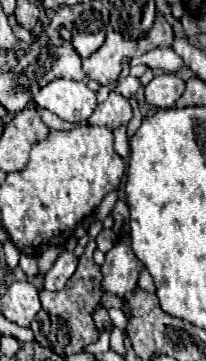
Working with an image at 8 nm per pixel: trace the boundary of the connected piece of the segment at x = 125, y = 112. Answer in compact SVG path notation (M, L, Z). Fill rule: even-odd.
M112 91L110 97L94 109L88 123L90 125L100 125L100 127L106 127L106 129L114 131L116 127L128 123L130 119L132 119L130 101L126 97L122 97L120 93Z

